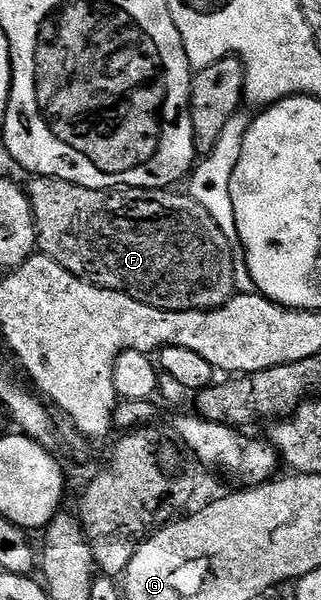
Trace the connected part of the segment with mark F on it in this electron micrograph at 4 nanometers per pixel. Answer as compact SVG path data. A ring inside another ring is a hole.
M44 177L28 181L27 194L37 222L40 254L63 265L75 277L168 311L210 311L224 305L238 290L237 267L233 264L235 247L228 243L211 214L188 193L176 195L173 189L152 191L146 187L96 191L71 181Z

